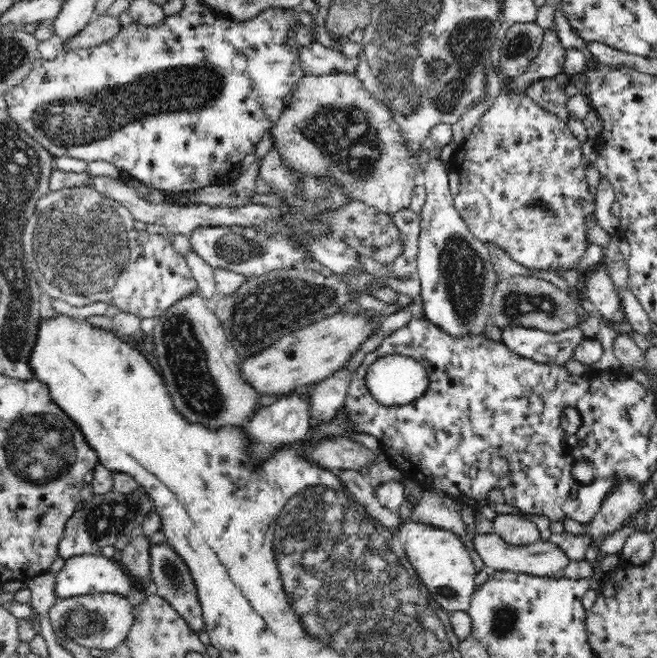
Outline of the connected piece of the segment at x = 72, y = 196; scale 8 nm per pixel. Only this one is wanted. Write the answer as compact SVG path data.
M70 188L58 191L51 191L46 194L46 197L39 199L36 202L35 212L30 215L26 222L24 232L22 232L23 250L34 277L38 278L40 287L43 292L46 292L51 298L59 298L68 302L72 306L86 306L92 302L106 302L108 305L115 304L120 311L124 311L138 316L140 320L143 318L158 318L162 316L172 305L182 300L184 297L189 296L190 293L198 293L197 282L191 273L187 261L173 248L173 244L167 239L166 236L160 234L149 234L146 229L138 230L134 227L135 218L131 212L120 204L117 200L109 201L106 197L98 191L91 188Z

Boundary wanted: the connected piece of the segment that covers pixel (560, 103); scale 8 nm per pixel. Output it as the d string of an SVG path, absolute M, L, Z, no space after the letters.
M547 78L544 81L534 81L525 92L532 100L550 114L558 116L558 119L564 124L568 122L568 102L569 96L558 83L555 78Z

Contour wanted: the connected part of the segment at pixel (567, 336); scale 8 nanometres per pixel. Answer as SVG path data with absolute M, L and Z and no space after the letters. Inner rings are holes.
M508 324L502 328L502 341L507 348L534 362L564 365L572 360L578 344L586 338L582 330L574 326L559 333L538 328Z

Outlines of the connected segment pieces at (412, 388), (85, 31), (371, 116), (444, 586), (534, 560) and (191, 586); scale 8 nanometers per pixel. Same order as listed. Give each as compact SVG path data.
M391 354L373 362L364 376L372 398L386 406L402 406L426 394L429 378L416 359Z
M111 15L95 16L81 30L76 37L70 37L69 41L61 47L61 50L72 50L76 48L90 48L98 46L103 42L112 40L123 26L118 22L118 18Z
M341 71L326 76L305 74L270 133L279 158L286 159L296 173L337 180L348 188L352 201L362 201L390 216L410 206L413 190L431 158L430 136L420 154L413 156L386 105L366 91L355 74Z
M406 520L398 530L398 538L418 578L442 610L446 613L467 612L475 592L474 578L477 573L461 536L429 523Z
M474 532L471 536L476 552L489 571L506 570L541 577L554 577L571 561L566 553L560 549L560 546L558 547L557 544L550 541L538 540L529 545L518 546L504 542L496 533L478 534Z
M166 542L151 544L149 547L152 559L151 582L153 593L165 599L174 608L174 611L178 612L182 619L186 620L190 630L198 635L205 630L205 621L203 620L201 603L199 602L198 592L190 569L187 568L182 557L178 556L178 553L174 552L174 549L170 548L170 545L166 544Z

